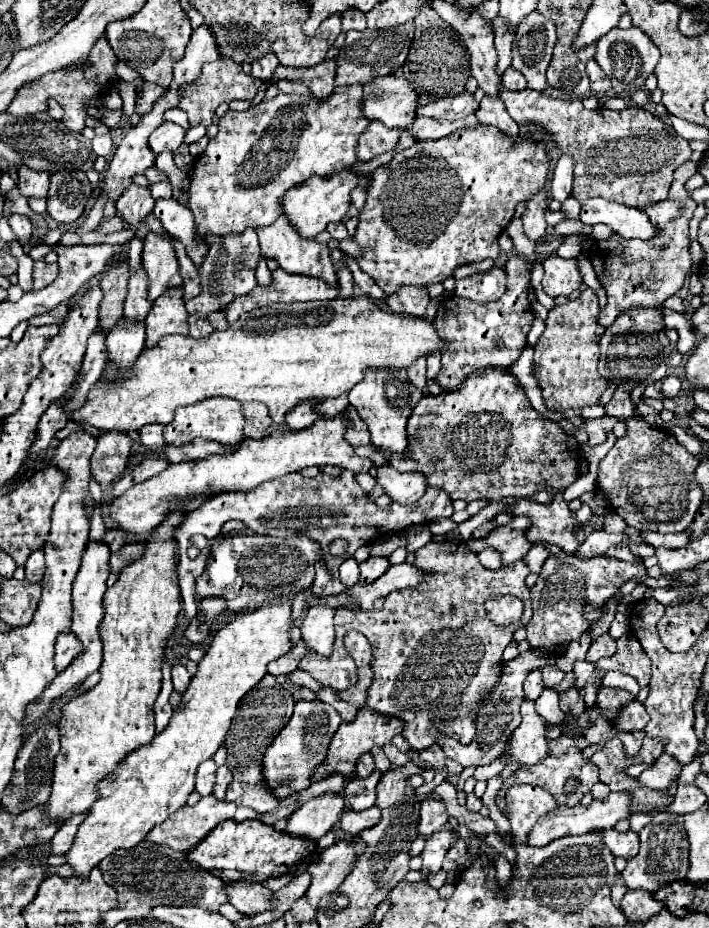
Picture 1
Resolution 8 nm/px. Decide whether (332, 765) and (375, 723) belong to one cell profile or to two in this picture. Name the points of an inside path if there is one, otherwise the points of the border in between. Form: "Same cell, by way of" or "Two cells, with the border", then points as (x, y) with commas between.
Same cell, by way of (351, 741)

